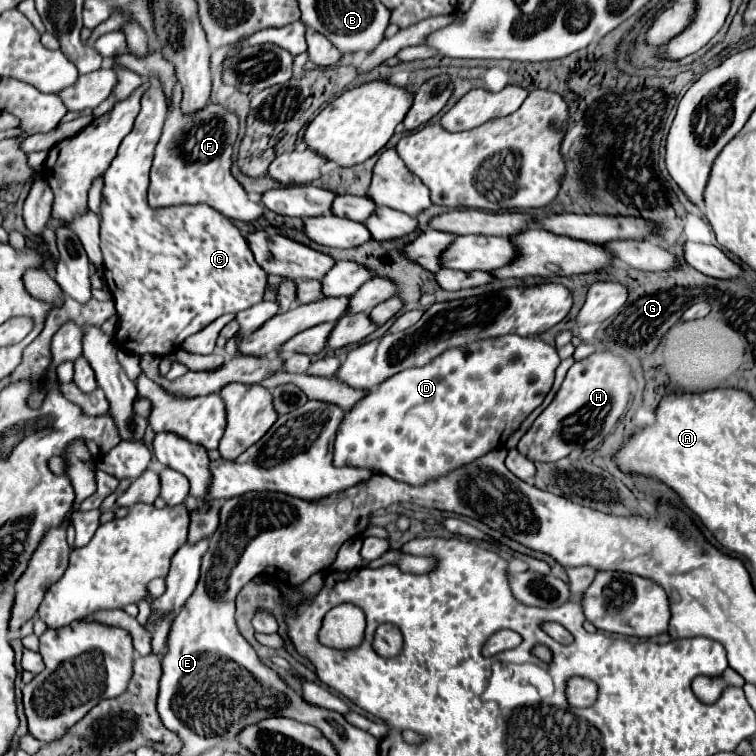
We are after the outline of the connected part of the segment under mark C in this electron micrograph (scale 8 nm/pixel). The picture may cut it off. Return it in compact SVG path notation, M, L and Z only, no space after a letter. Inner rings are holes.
M156 80L142 98L142 110L136 118L132 132L122 140L118 156L112 160L104 174L102 190L102 214L100 214L100 248L104 254L104 278L114 296L120 324L116 328L116 344L136 356L154 354L166 356L192 334L200 332L212 320L222 314L236 314L246 310L264 298L266 272L258 268L240 230L218 216L204 204L198 206L172 206L150 208L148 206L148 172L152 166L154 148L160 140L166 120L166 98Z

